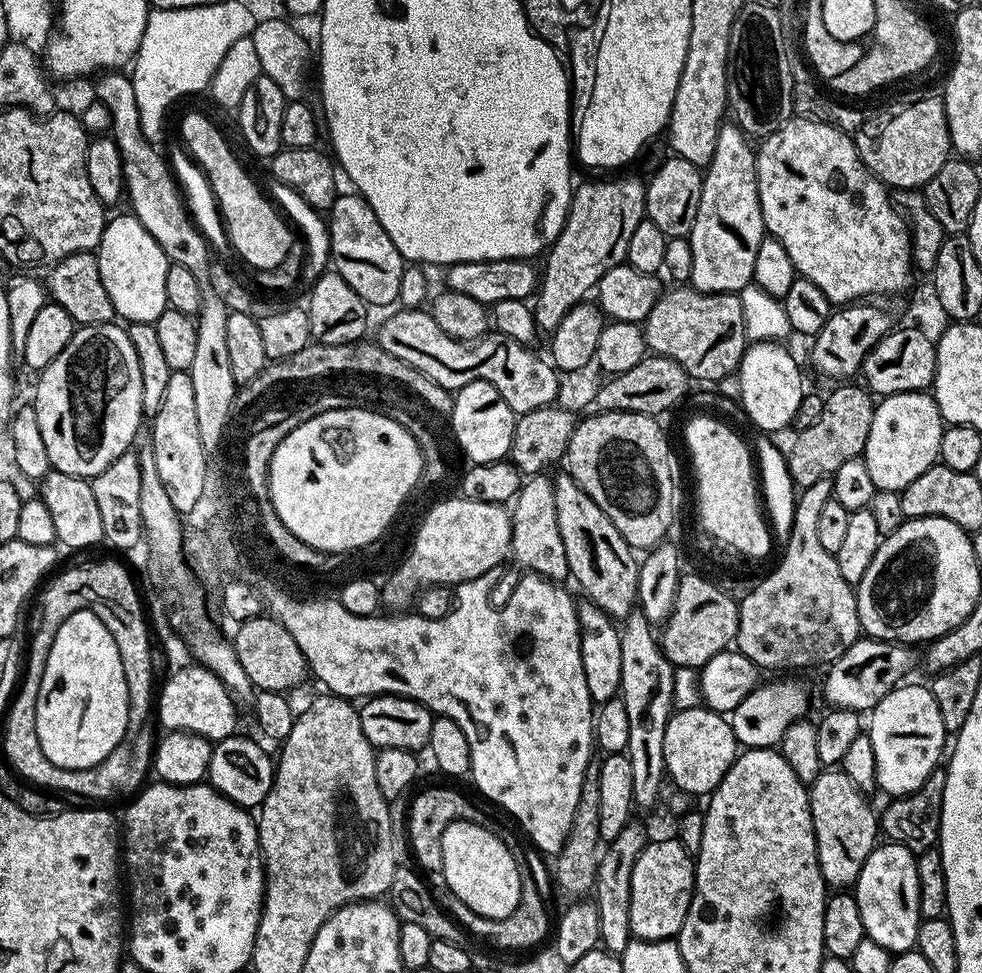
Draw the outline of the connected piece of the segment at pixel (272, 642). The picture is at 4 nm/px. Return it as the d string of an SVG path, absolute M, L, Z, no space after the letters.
M261 614L242 622L235 629L236 637L230 643L238 654L238 662L242 662L242 670L246 670L246 678L261 692L287 693L288 688L296 688L309 675L308 664L304 660L302 650L298 650L298 642L290 635L290 630L282 626L275 616Z

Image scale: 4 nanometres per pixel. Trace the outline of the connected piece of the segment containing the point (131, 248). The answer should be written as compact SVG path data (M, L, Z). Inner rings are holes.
M131 214L116 216L113 220L111 217L105 223L104 233L100 239L100 246L95 249L94 255L98 262L98 270L102 274L102 286L106 286L106 294L110 294L110 302L114 306L117 317L121 321L134 324L138 322L155 324L156 319L168 307L166 274L170 267L170 261L166 253L162 250L162 246L158 246L158 242L154 242L154 238L144 229L142 222L138 222L135 216Z

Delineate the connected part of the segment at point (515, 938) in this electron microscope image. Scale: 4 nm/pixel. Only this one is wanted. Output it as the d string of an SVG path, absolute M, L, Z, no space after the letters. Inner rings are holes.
M507 839L505 844L510 850L511 857L514 858L515 864L520 866L519 904L510 915L508 915L506 918L490 920L485 916L478 915L476 911L471 910L468 906L466 906L466 904L462 902L460 898L451 894L445 895L446 898L445 900L442 900L442 904L447 910L447 913L470 934L472 932L478 936L484 936L492 940L498 947L506 950L522 950L524 948L532 947L532 949L535 949L546 940L544 938L547 936L547 934L549 937L550 928L548 932L548 914L546 912L544 902L540 896L538 886L534 880L532 870L526 864L526 856L521 846L516 841L511 839Z

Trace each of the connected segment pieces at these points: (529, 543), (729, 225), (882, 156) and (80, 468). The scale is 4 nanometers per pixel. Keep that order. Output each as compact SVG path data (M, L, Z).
M544 474L527 477L520 485L520 492L510 508L512 518L511 559L524 567L525 573L538 572L549 580L564 582L570 573L566 562L566 546L558 534L558 510L554 506L554 486Z
M738 124L720 125L712 160L702 178L698 213L688 235L694 257L690 284L698 292L739 293L753 283L755 255L766 229L758 194L756 152L749 144Z
M939 95L924 96L921 100L916 100L913 104L906 105L897 116L890 117L881 126L880 132L868 131L857 131L854 136L860 160L875 174L881 184L892 190L898 188L923 189L924 184L930 182L930 178L934 178L934 174L938 174L938 170L942 170L942 166L954 152L950 142L950 130L946 122L944 101Z
M116 322L86 324L77 327L76 333L70 338L70 342L66 342L66 350L62 350L62 354L58 354L58 358L54 358L54 362L50 362L50 366L46 366L39 373L39 376L40 381L36 384L34 407L38 414L38 427L42 430L42 442L46 442L46 454L50 454L50 462L55 471L91 478L102 474L102 470L106 470L106 466L110 466L110 462L114 462L114 458L118 458L133 447L132 439L135 438L136 431L140 428L140 420L143 421L145 415L142 410L142 366L138 366L138 354L134 354L134 345L130 343L127 327Z

